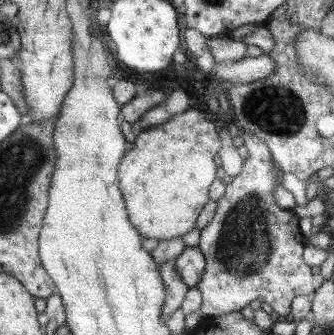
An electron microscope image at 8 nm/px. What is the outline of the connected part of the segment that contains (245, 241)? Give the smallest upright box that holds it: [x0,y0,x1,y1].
[197,131,313,319]

